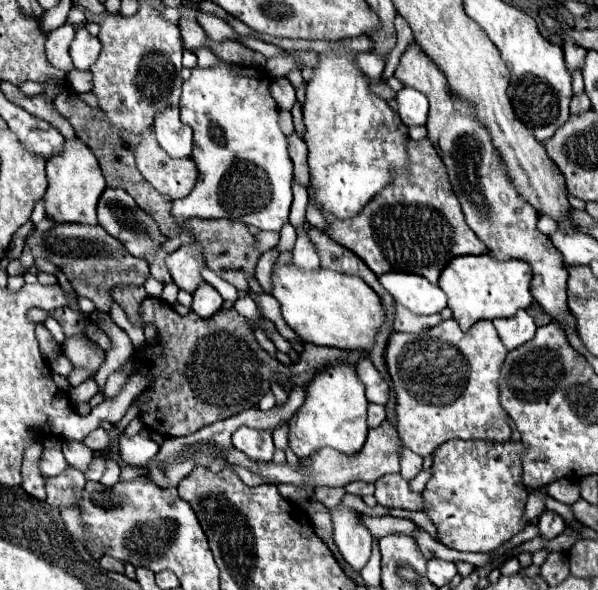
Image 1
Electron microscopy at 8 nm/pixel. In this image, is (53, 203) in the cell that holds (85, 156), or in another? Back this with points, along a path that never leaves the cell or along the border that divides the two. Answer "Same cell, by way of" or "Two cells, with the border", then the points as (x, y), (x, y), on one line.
Same cell, by way of (64, 169)

